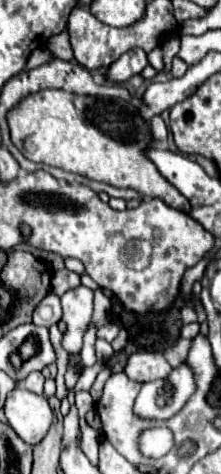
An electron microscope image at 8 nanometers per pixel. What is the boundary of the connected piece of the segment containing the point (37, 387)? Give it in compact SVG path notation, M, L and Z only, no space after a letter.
M32 371L24 381L22 381L22 385L28 389L28 391L32 391L32 393L38 393L38 395L42 395L42 385L44 385L44 377L42 377L42 373L40 371Z

